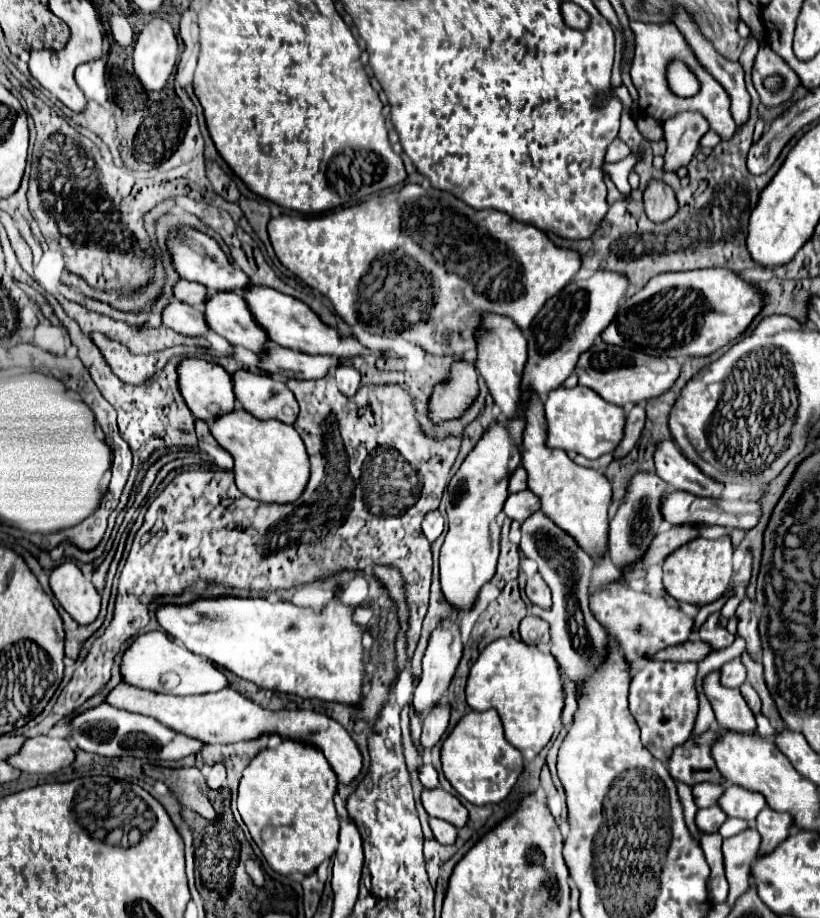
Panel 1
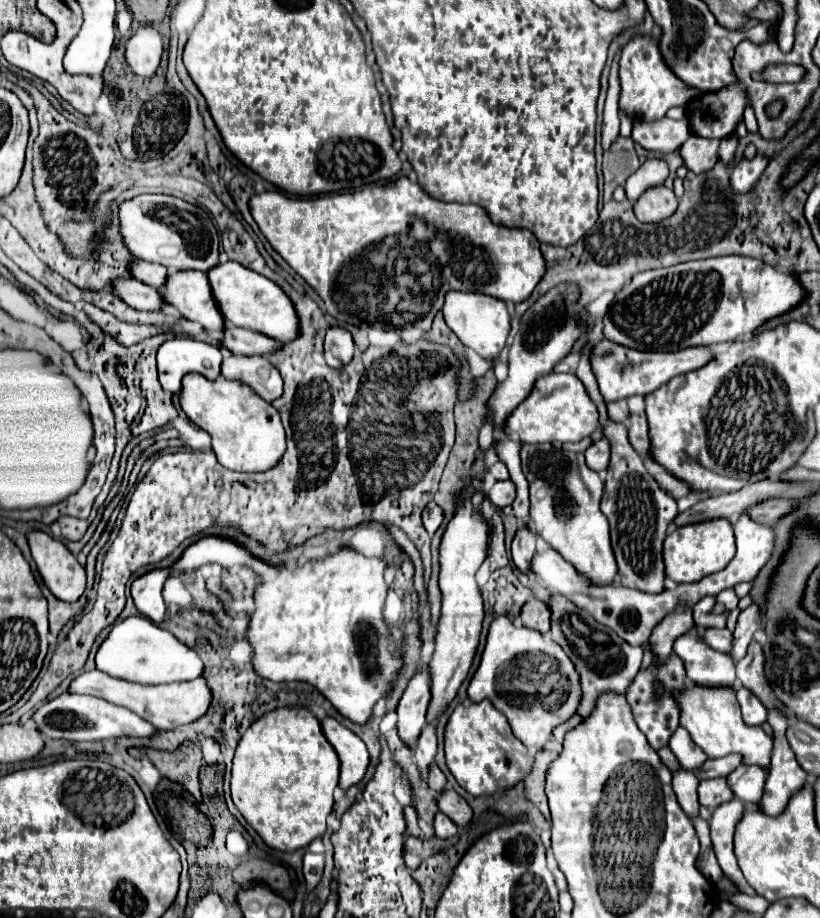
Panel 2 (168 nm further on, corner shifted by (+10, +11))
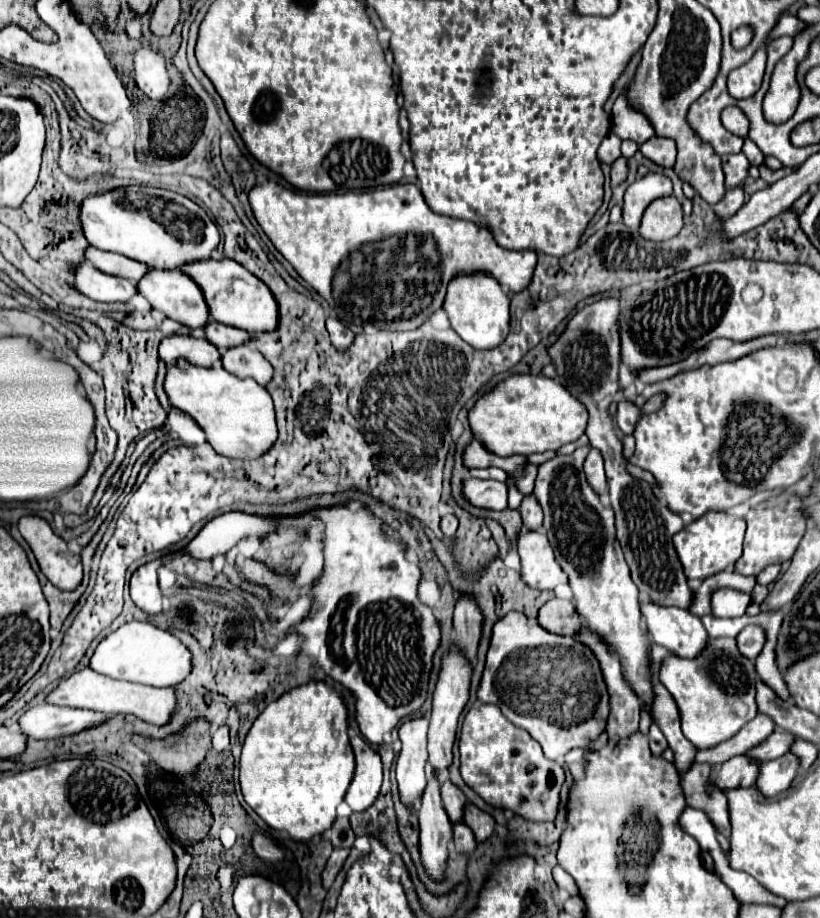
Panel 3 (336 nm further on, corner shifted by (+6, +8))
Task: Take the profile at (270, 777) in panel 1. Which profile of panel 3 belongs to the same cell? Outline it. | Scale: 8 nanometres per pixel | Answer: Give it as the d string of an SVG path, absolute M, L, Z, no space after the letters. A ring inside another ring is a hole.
M308 681L304 685L298 685L290 691L286 691L284 695L280 695L276 701L272 701L260 715L258 719L254 721L254 725L250 727L248 735L246 735L246 741L244 741L244 747L242 747L242 757L240 757L240 785L242 785L242 795L246 799L246 803L274 829L278 831L288 831L292 839L296 841L308 841L312 839L316 833L324 833L334 817L336 817L336 807L342 803L344 795L346 795L346 789L350 785L354 777L354 753L352 753L352 747L350 747L350 739L348 739L348 709L346 709L346 701L344 697L330 685L326 685L324 681Z

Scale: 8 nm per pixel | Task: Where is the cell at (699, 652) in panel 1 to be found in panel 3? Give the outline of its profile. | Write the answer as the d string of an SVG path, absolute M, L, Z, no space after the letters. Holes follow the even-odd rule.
M748 625L738 635L738 649L748 659L756 659L758 653L762 651L764 643L766 643L766 631L760 625Z

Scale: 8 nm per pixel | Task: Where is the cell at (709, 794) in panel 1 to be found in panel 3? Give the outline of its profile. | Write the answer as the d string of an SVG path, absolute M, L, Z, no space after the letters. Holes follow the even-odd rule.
M774 731L766 741L762 741L758 747L754 747L746 755L754 755L754 759L758 759L758 761L778 759L790 751L794 741L796 741L796 735L792 735L788 731Z

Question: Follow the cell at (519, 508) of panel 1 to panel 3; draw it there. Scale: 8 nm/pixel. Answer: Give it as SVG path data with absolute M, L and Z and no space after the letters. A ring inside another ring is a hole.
M468 477L462 481L464 497L480 509L504 511L508 507L508 487L500 481L482 481Z

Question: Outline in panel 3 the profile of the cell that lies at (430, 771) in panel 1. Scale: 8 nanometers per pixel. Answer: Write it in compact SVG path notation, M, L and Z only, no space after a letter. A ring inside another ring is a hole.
M450 781L442 783L442 801L448 817L452 823L464 821L464 807L466 807L466 795Z

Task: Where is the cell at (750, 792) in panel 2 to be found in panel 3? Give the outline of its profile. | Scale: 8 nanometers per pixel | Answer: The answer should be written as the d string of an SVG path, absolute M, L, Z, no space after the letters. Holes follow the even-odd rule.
M792 753L766 761L760 765L756 787L768 797L778 795L780 791L786 791L786 787L790 787L790 783L798 775L798 769L800 769L800 759Z

